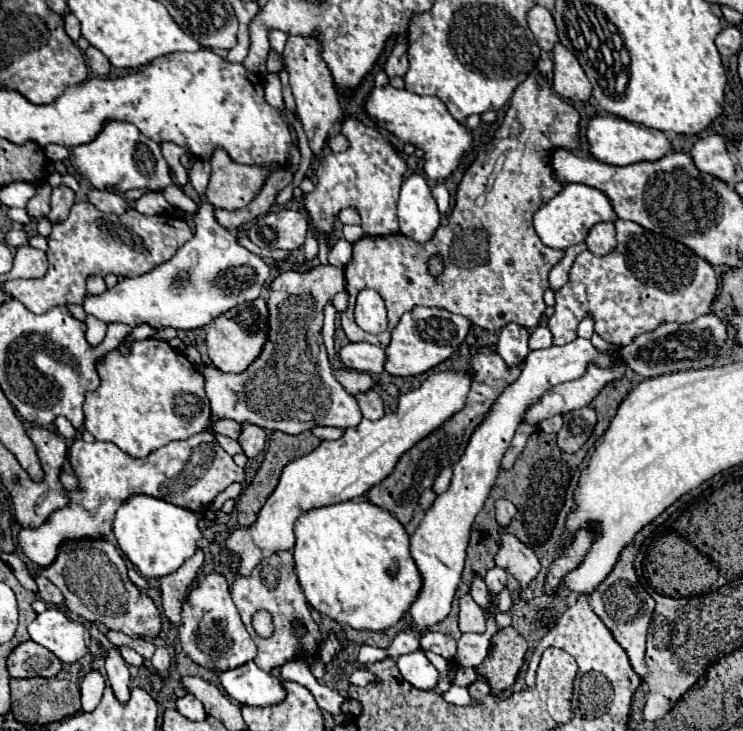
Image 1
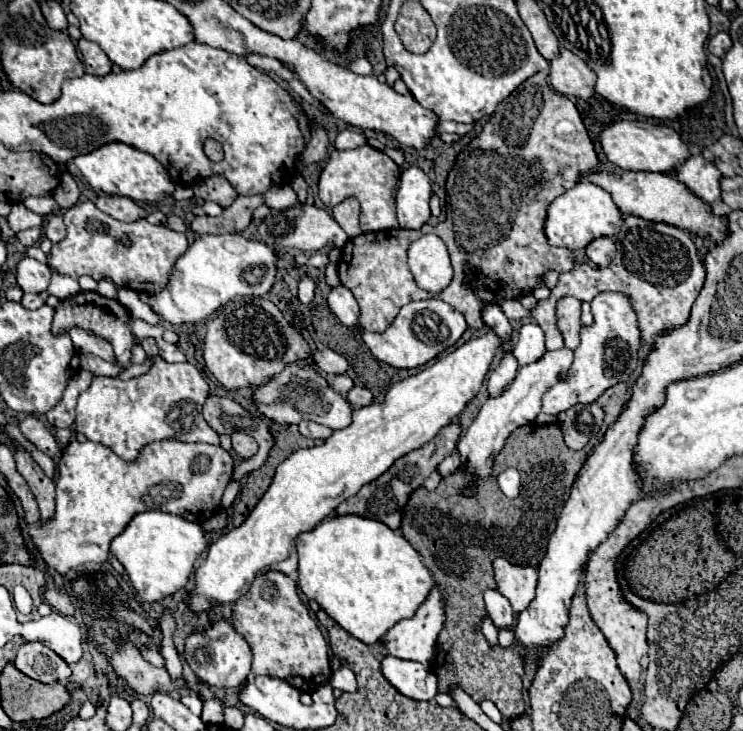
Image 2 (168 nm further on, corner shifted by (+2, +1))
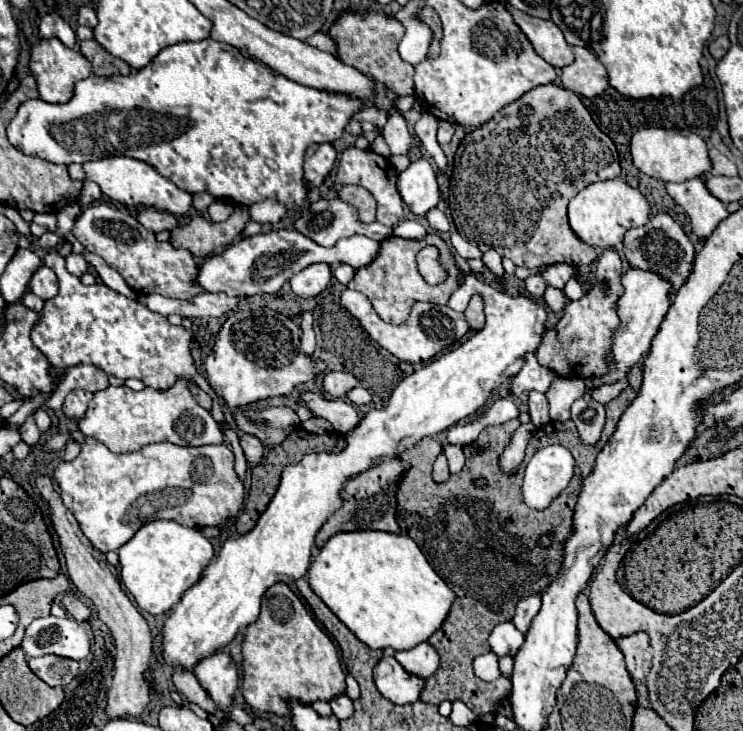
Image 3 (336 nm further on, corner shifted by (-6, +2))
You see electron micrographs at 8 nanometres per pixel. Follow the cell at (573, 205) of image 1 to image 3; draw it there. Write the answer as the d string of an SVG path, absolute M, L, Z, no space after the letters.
M620 179L590 183L582 191L578 191L568 203L570 229L574 231L574 235L580 241L592 245L598 251L610 249L610 247L616 247L618 243L622 243L626 229L644 225L644 221L648 221L648 217L650 217L650 207L648 207L646 197L638 189L626 185Z

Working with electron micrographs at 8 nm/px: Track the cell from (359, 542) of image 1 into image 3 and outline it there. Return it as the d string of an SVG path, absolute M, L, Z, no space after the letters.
M340 531L332 535L312 559L308 583L312 591L330 607L330 611L370 649L416 647L442 625L454 601L452 589L436 575L416 541L406 535L386 531Z

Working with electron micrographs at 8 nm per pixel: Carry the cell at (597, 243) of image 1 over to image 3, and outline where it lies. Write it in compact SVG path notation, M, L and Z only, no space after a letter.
M604 249L596 261L596 281L590 291L582 299L570 301L562 319L544 335L542 345L538 347L540 365L548 365L558 373L558 377L568 379L586 379L606 373L606 353L612 345L612 329L618 325L616 299L622 293L620 271L622 261L616 249Z

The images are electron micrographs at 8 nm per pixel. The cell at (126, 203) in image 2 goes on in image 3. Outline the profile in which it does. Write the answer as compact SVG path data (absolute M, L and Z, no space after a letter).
M144 207L136 213L136 219L146 227L146 229L152 229L156 233L160 233L162 229L176 229L178 227L178 221L172 213L166 213L166 211L156 211L152 207Z

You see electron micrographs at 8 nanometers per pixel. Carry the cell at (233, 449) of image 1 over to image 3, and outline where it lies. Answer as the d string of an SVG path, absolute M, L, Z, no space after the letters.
M180 377L166 391L152 387L132 391L126 385L120 387L110 385L94 393L84 419L78 421L78 427L86 437L98 439L114 453L132 453L148 443L158 443L164 439L184 447L222 443L222 431L218 423L212 419L210 411L206 411L196 403L190 385L194 385L194 381L186 377Z

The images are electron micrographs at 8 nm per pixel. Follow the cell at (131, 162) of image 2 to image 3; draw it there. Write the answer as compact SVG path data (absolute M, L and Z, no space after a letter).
M106 157L98 161L84 163L86 179L98 183L102 193L112 201L126 207L154 207L158 211L168 211L172 215L184 215L192 205L192 195L178 189L168 177L160 175L154 165L134 159L134 157Z

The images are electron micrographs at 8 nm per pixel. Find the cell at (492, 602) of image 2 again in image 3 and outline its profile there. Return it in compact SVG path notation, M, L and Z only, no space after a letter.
M502 621L494 627L488 641L492 651L498 657L502 657L502 655L514 655L516 649L520 649L520 645L524 643L524 635L512 625L512 621Z

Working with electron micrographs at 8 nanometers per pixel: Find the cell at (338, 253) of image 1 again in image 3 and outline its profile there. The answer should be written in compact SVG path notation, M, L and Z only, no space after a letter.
M314 263L314 265L308 265L306 269L302 269L300 273L296 273L290 279L290 285L298 297L310 299L310 297L316 297L318 293L322 293L328 287L330 279L332 279L330 265L328 263Z

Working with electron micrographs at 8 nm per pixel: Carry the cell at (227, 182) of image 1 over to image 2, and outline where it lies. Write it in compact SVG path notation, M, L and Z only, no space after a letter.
M212 176L212 178L200 180L198 184L192 186L192 190L194 190L196 198L212 200L212 202L220 204L222 208L228 208L238 196L224 176Z

